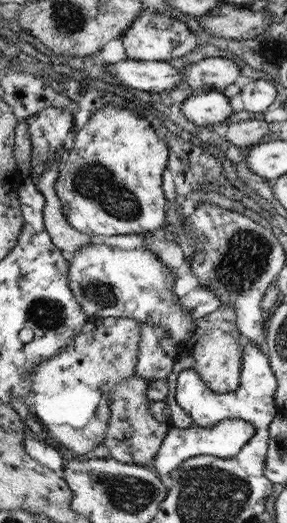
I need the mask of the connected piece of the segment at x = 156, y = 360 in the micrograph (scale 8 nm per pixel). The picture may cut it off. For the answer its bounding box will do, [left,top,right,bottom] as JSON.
[137,323,174,381]

